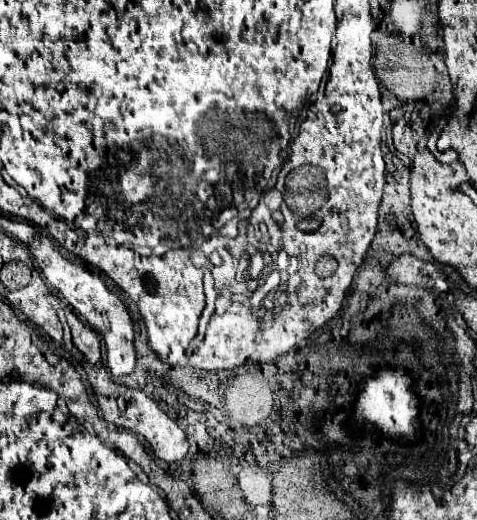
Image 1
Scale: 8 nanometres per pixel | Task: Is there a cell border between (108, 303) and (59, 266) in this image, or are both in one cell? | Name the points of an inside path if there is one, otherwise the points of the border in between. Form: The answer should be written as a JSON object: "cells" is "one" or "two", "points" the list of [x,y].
{"cells":"one","points":[[99,291]]}

